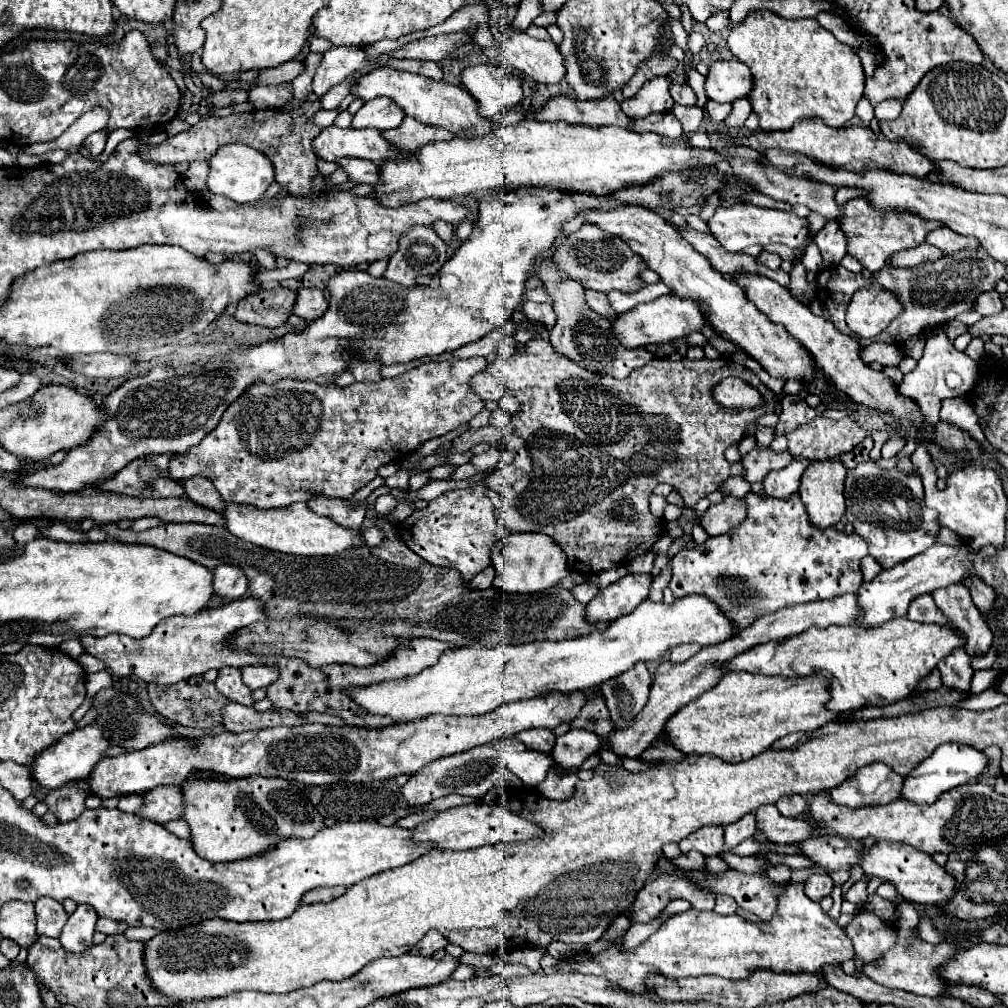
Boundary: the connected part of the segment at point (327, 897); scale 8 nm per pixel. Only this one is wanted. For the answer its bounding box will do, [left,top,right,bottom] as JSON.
[302,887,346,903]

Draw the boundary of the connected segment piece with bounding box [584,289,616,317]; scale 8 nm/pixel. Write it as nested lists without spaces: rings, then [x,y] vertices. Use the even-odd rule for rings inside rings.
[[[586,289],[586,291],[584,291],[584,297],[586,297],[586,303],[590,305],[590,309],[594,309],[596,313],[600,313],[600,315],[610,315],[610,317],[616,315],[616,313],[610,309],[610,305],[608,305],[606,295],[602,295],[602,293],[598,293],[598,291]]]

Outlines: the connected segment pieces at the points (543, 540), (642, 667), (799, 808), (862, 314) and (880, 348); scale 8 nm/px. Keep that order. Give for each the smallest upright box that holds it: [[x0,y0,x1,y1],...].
[[492,533,570,593],[600,661,652,729],[776,795,808,817],[846,285,902,337],[860,343,902,367]]

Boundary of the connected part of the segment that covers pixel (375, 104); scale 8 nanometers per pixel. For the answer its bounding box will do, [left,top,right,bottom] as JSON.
[352,97,404,131]

